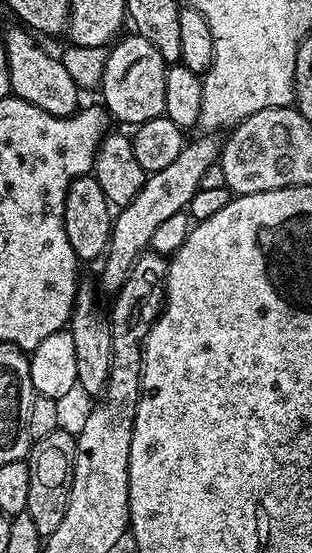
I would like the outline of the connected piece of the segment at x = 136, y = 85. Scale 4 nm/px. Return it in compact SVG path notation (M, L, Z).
M135 35L123 37L107 50L98 93L104 96L102 104L113 122L121 121L124 125L135 127L164 116L169 62L164 61L160 52L151 43L146 43L146 39Z

